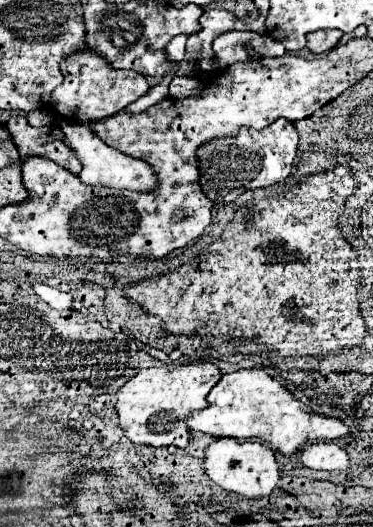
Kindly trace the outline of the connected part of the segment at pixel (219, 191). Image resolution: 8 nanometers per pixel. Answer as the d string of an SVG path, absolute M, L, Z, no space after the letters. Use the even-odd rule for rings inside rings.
M279 118L271 126L263 130L245 128L227 138L215 138L205 142L197 150L197 166L199 166L199 184L203 194L213 202L233 202L239 194L253 188L265 188L277 182L283 182L291 174L293 158L297 152L297 130L295 126Z

